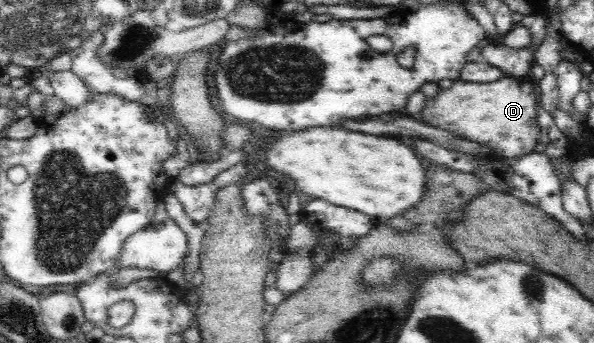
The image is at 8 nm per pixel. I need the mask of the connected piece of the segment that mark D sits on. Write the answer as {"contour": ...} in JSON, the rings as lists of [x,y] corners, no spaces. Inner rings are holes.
{"contour":[[[503,77],[495,82],[482,84],[457,80],[449,90],[442,90],[437,97],[428,99],[422,110],[424,118],[421,122],[451,132],[479,146],[485,146],[499,157],[515,158],[517,155],[535,152],[535,146],[540,142],[534,110],[537,100],[538,94],[533,91],[532,86],[527,82],[519,82],[517,78]]]}

